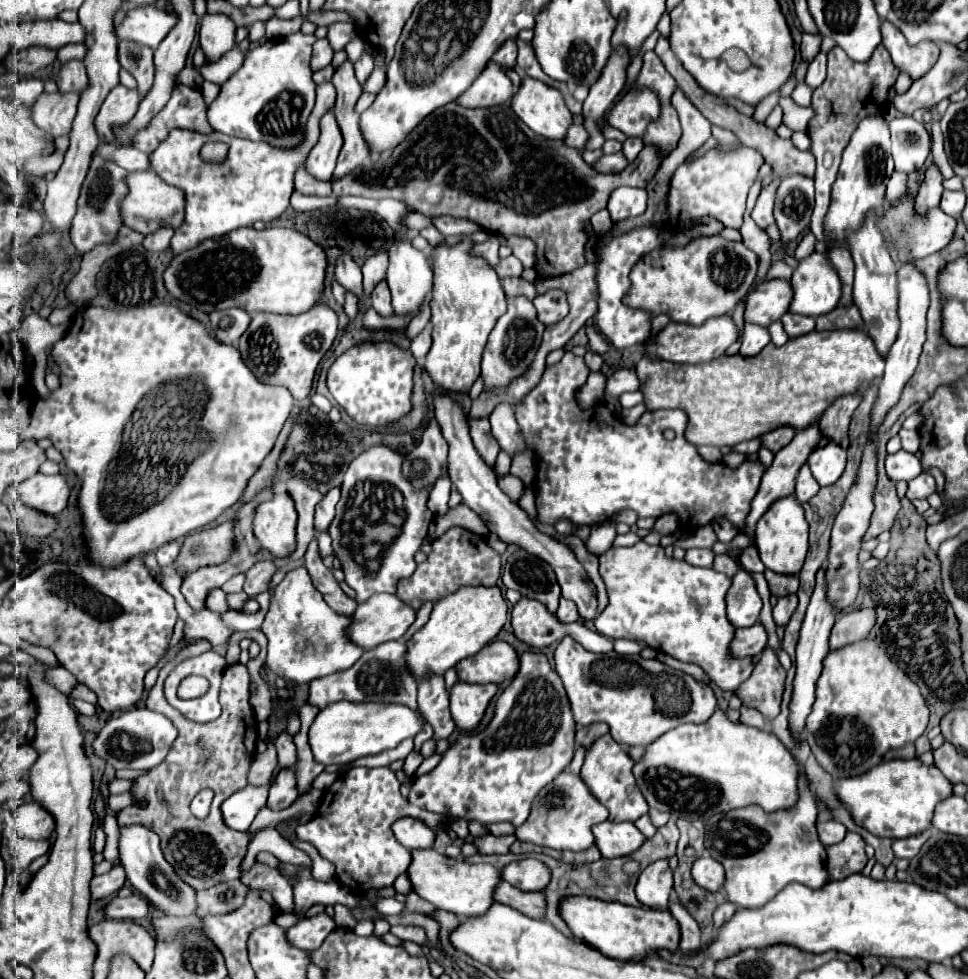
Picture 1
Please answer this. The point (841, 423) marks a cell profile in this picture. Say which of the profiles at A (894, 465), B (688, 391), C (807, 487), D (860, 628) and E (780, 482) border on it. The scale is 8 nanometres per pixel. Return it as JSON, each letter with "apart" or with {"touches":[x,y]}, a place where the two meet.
{"A":"apart","B":{"touches":[834,400]},"C":"apart","D":"apart","E":{"touches":[819,429]}}

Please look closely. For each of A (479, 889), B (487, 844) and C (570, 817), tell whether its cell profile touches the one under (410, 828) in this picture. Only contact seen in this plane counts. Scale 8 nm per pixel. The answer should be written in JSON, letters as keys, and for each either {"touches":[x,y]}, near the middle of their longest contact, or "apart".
{"A":{"touches":[421,848]},"B":"apart","C":"apart"}

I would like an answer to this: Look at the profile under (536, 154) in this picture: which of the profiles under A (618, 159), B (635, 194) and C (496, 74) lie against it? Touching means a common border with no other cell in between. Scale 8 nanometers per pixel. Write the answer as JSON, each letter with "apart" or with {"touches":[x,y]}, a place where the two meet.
{"A":{"touches":[609,173]},"B":{"touches":[620,187]},"C":{"touches":[479,107]}}

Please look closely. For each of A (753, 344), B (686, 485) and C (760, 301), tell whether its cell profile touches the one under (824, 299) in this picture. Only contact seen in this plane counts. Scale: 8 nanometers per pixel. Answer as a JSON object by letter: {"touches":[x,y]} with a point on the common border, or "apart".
{"A":"apart","B":"apart","C":{"touches":[793,294]}}

